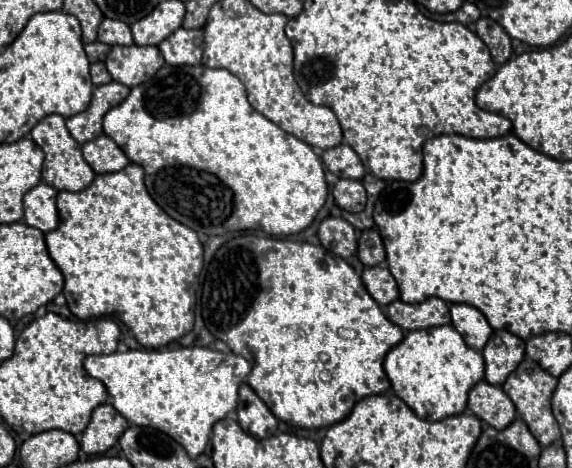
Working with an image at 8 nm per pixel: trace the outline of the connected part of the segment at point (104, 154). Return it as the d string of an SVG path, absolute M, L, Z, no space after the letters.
M100 135L88 143L82 145L84 159L96 173L112 173L124 169L130 159L124 155L124 151L108 137Z

